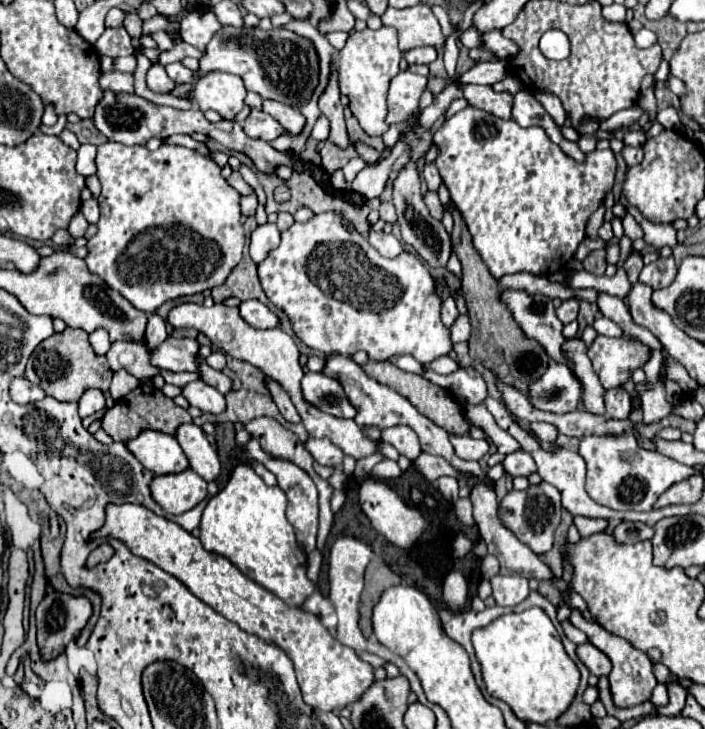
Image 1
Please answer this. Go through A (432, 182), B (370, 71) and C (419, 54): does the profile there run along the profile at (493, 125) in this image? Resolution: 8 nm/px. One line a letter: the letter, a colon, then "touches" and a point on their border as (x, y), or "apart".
A: touches (438, 173)
B: apart
C: apart

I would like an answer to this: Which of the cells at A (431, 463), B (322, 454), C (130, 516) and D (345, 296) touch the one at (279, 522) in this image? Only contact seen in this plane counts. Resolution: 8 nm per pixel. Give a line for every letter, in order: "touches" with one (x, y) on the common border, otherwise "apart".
A: apart
B: apart
C: touches (244, 573)
D: apart

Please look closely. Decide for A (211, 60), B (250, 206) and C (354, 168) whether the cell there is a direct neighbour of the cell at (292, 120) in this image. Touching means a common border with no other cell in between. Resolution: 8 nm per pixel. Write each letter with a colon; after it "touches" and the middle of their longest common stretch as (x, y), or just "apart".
A: touches (281, 102)
B: apart
C: apart

